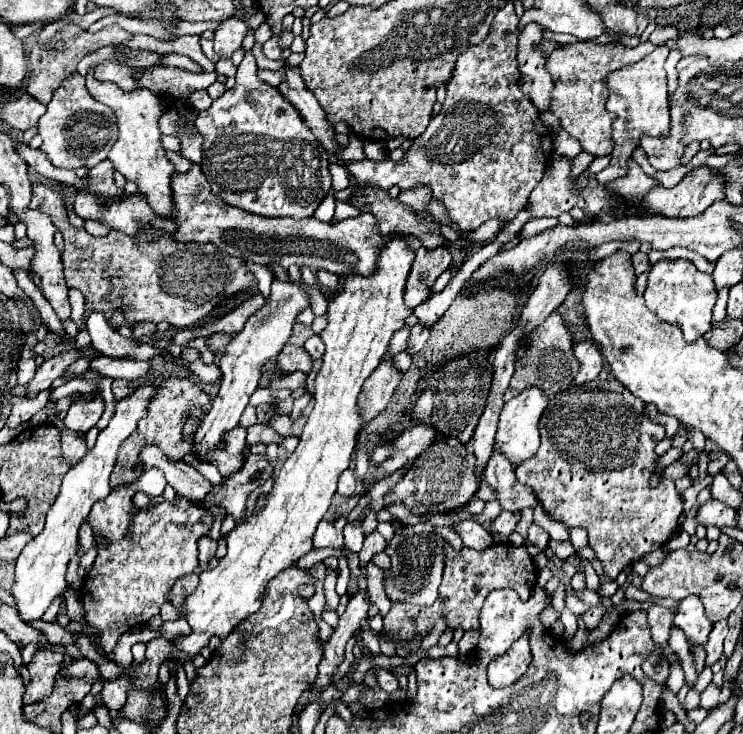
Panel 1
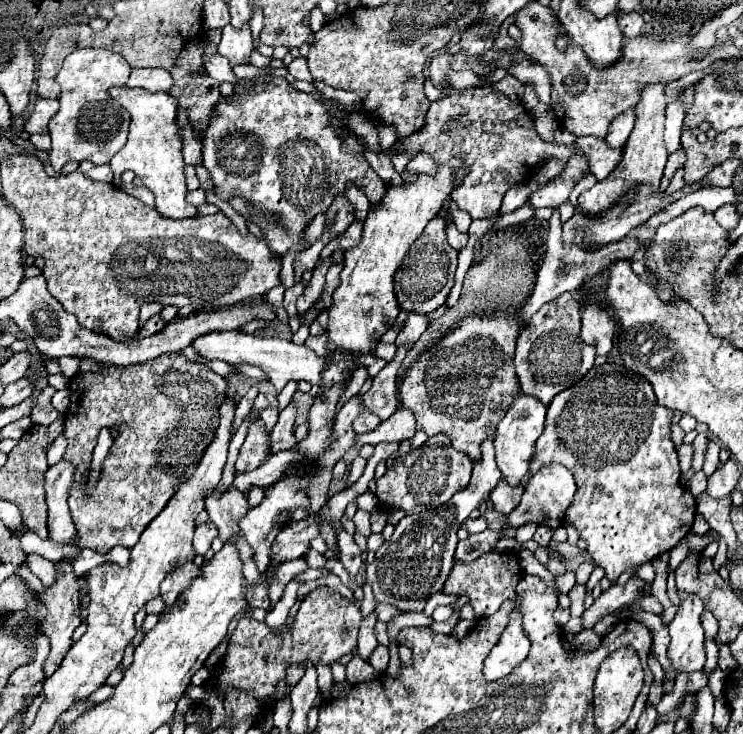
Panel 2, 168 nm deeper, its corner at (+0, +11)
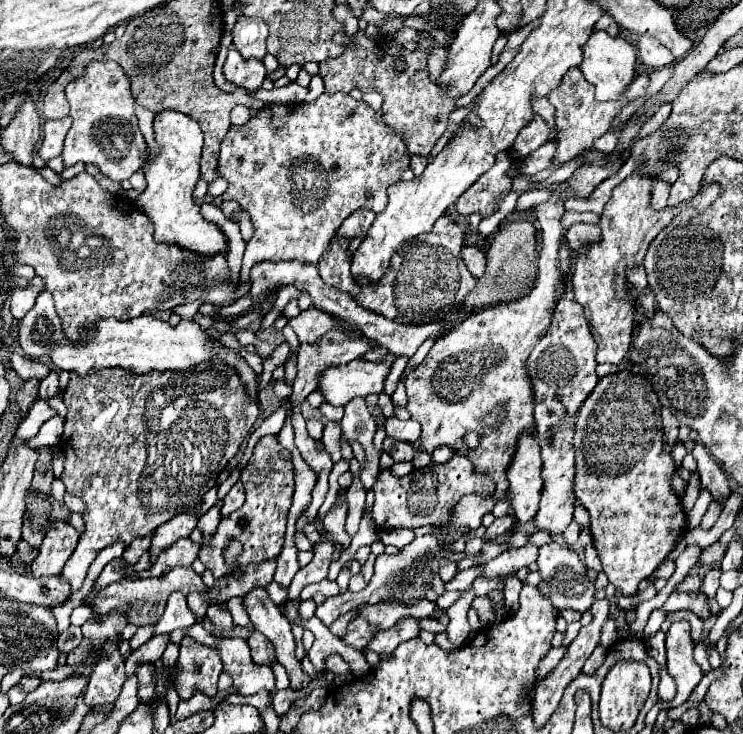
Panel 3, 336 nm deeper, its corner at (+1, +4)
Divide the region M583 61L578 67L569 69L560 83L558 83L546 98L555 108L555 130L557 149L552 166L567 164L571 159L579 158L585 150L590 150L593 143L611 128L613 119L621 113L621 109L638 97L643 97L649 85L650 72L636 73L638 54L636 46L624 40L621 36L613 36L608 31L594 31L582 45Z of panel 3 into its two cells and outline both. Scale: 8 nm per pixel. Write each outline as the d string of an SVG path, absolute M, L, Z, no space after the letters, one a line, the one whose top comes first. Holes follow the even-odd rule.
M594 31L589 39L582 45L583 61L578 65L578 69L589 83L594 86L595 99L602 102L616 101L623 95L626 85L636 75L636 62L638 54L636 46L624 40L621 36L613 36L608 31Z
M578 67L569 69L560 83L558 83L546 98L555 108L555 130L557 149L552 166L567 164L571 159L579 158L585 150L590 150L593 143L611 128L613 119L621 113L621 109L638 97L643 97L649 85L650 72L636 73L631 83L624 88L623 95L616 101L605 101L595 99L594 86L584 79L584 75Z

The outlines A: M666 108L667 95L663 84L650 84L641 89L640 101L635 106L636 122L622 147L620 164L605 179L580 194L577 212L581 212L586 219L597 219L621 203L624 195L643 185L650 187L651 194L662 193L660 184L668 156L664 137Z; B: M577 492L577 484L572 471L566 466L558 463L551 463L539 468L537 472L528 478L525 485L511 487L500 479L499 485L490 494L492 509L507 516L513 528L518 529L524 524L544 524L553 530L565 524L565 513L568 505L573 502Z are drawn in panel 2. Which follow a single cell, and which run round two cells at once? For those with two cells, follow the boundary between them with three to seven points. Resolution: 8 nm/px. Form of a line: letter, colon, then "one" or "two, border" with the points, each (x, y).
A: one
B: two, border (524, 486), (519, 504), (507, 516)

